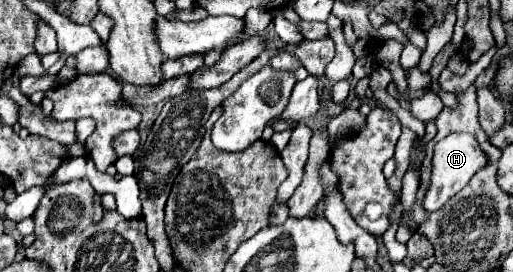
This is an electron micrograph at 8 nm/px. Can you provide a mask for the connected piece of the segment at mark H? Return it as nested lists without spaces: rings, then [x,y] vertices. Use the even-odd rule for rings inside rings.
[[[450,134],[444,140],[440,140],[434,148],[434,158],[432,158],[432,180],[430,180],[430,188],[422,200],[422,206],[428,212],[438,210],[440,206],[444,206],[444,202],[448,198],[452,198],[452,194],[460,192],[472,174],[476,174],[476,170],[480,170],[480,166],[486,162],[484,152],[480,150],[476,138],[472,138],[470,134]]]

